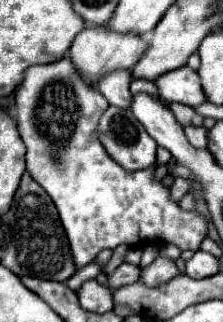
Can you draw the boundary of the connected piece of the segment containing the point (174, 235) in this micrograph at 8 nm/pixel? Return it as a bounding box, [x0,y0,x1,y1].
[17,57,207,267]

